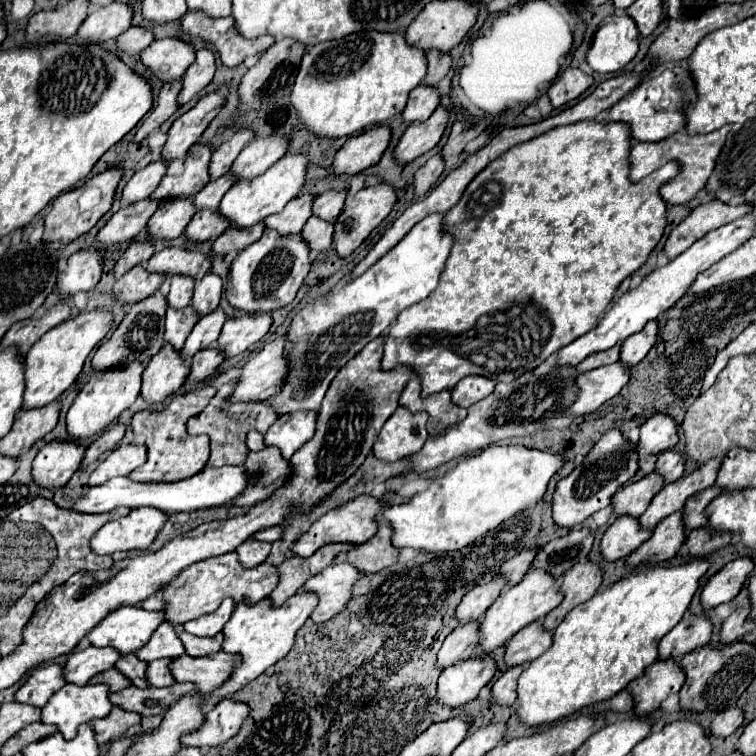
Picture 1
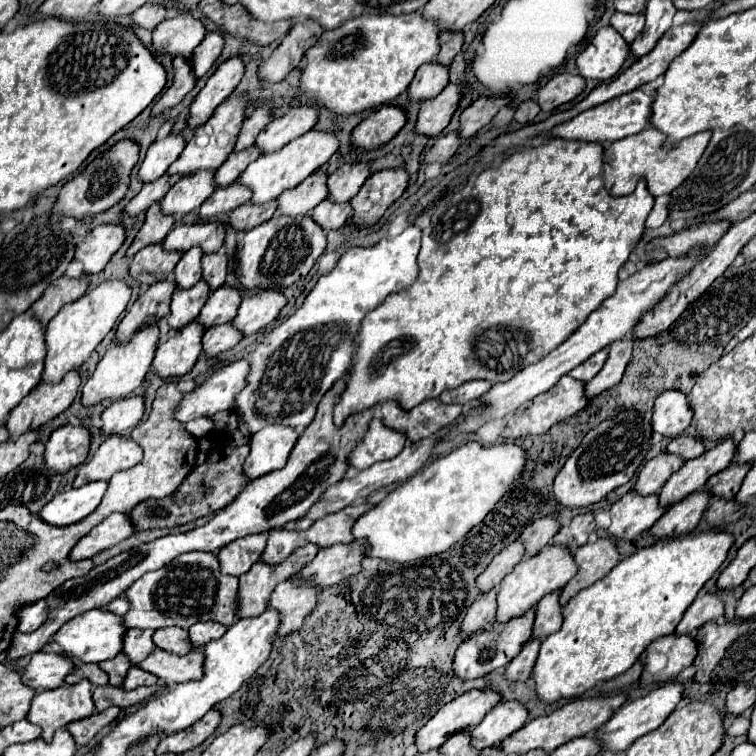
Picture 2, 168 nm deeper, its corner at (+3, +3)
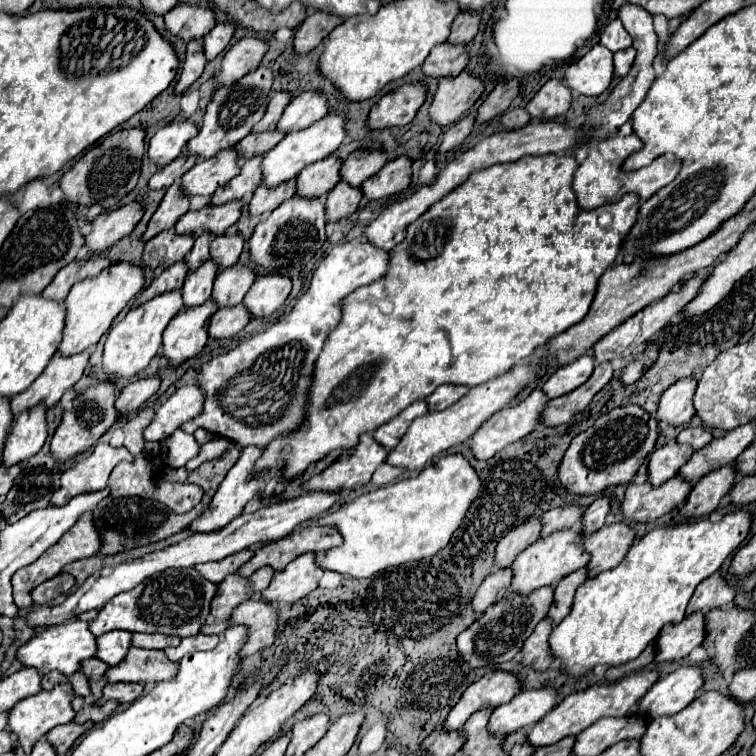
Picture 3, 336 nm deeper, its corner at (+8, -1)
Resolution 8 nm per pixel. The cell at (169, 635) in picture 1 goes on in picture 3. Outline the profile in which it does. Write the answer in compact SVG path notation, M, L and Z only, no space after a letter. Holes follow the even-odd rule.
M112 630L112 632L98 636L94 656L106 662L108 666L116 666L124 658L124 652L128 652L130 648L130 636L132 634L124 630Z

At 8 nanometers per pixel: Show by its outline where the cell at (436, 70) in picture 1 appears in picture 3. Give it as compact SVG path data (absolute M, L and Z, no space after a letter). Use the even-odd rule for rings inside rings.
M460 12L460 16L452 24L452 32L448 42L456 44L468 44L480 28L480 12Z

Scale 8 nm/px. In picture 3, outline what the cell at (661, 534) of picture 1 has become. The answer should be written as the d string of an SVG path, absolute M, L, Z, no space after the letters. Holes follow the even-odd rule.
M726 464L718 472L710 472L704 478L700 478L698 484L692 488L680 514L688 520L708 516L734 486L736 468L732 466L734 464Z

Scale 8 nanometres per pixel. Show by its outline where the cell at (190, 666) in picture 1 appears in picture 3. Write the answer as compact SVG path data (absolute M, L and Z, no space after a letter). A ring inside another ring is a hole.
M128 648L124 660L116 666L110 666L104 674L106 682L162 682L172 680L176 676L178 662L170 662L164 652L160 650L146 650L146 648Z

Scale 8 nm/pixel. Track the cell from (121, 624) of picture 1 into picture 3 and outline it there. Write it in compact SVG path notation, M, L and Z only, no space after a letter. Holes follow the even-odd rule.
M70 620L68 624L46 628L44 632L34 634L16 650L16 658L22 662L22 666L36 668L40 674L48 674L52 670L58 670L62 674L74 674L80 668L80 660L92 658L92 652L96 652L96 638L92 636L92 632L88 632L88 622Z

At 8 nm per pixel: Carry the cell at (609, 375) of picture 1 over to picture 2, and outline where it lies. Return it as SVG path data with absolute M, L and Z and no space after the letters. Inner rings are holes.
M563 376L549 392L543 392L541 396L537 396L537 400L531 400L523 412L519 412L507 420L505 436L507 438L525 438L525 436L537 436L537 434L549 432L549 428L553 424L559 424L561 420L585 410L585 406L589 404L585 388L587 388L587 382L571 378L571 376Z

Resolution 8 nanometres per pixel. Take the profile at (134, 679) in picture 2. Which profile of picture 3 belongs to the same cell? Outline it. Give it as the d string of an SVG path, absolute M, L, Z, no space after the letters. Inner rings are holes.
M126 682L106 684L98 704L104 704L108 700L116 700L120 704L128 704L128 702L134 702L140 694L142 694L142 684L126 684Z

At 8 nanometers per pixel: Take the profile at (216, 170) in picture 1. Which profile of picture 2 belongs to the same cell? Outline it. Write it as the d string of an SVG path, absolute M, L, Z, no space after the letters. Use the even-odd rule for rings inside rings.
M255 110L249 118L245 118L243 126L241 126L241 132L237 136L237 142L235 142L235 148L233 152L241 152L249 146L253 146L257 134L271 122L271 112L267 110Z

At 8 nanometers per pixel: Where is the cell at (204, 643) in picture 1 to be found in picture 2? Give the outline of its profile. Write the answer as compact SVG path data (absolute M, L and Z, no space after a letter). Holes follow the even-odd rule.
M161 628L155 632L153 640L161 650L175 652L175 654L187 654L187 652L195 650L189 640L187 630L183 630L183 628Z

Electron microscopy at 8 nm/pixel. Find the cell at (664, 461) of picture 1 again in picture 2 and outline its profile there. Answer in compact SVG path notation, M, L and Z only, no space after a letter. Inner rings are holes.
M677 436L669 442L667 446L667 452L669 454L677 454L681 456L683 460L693 460L697 456L701 456L705 452L705 446L699 438L693 438L693 436Z

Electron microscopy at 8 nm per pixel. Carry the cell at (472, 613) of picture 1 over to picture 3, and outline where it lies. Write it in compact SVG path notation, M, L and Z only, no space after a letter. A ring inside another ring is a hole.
M528 518L524 524L510 530L496 546L496 566L508 568L524 548L528 548L540 538L540 530L542 530L540 518Z

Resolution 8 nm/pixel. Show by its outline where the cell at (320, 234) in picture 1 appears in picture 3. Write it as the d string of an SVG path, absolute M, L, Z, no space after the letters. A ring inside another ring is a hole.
M338 182L326 196L328 220L340 220L358 210L362 200L362 188L354 188L348 182Z

